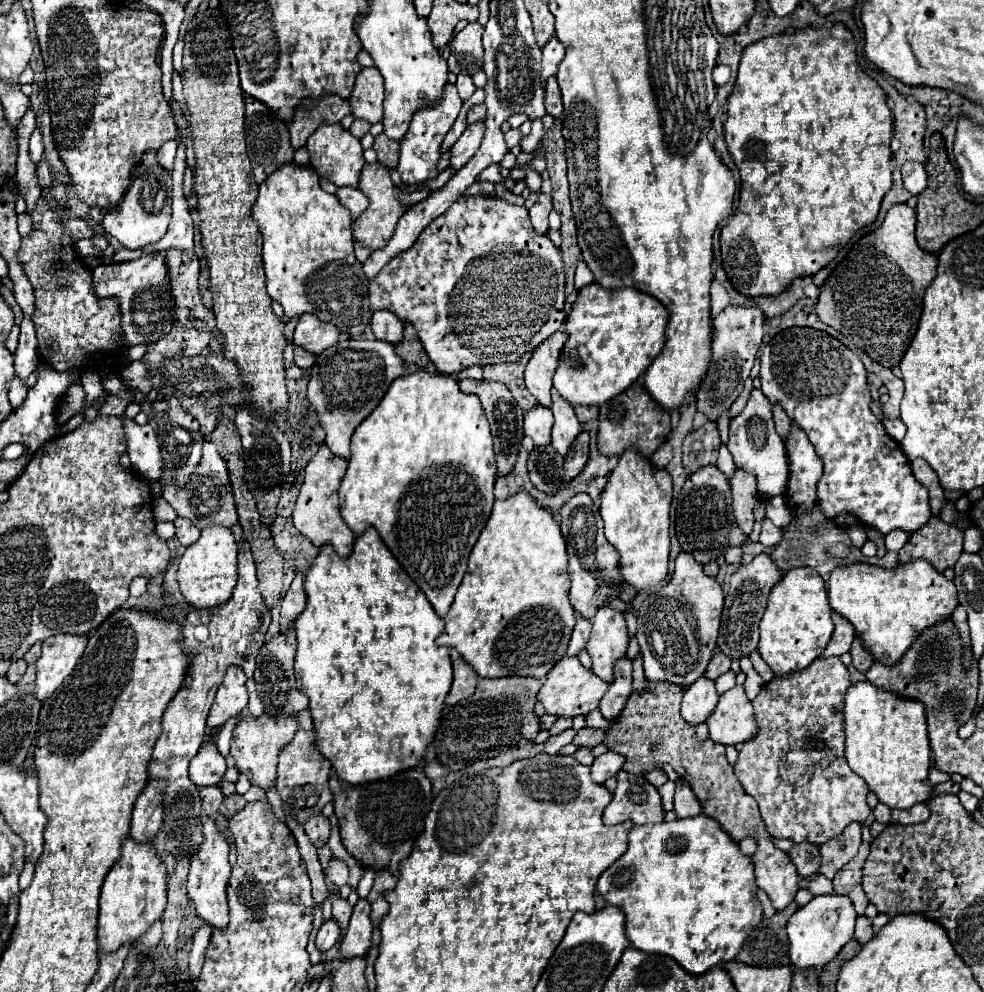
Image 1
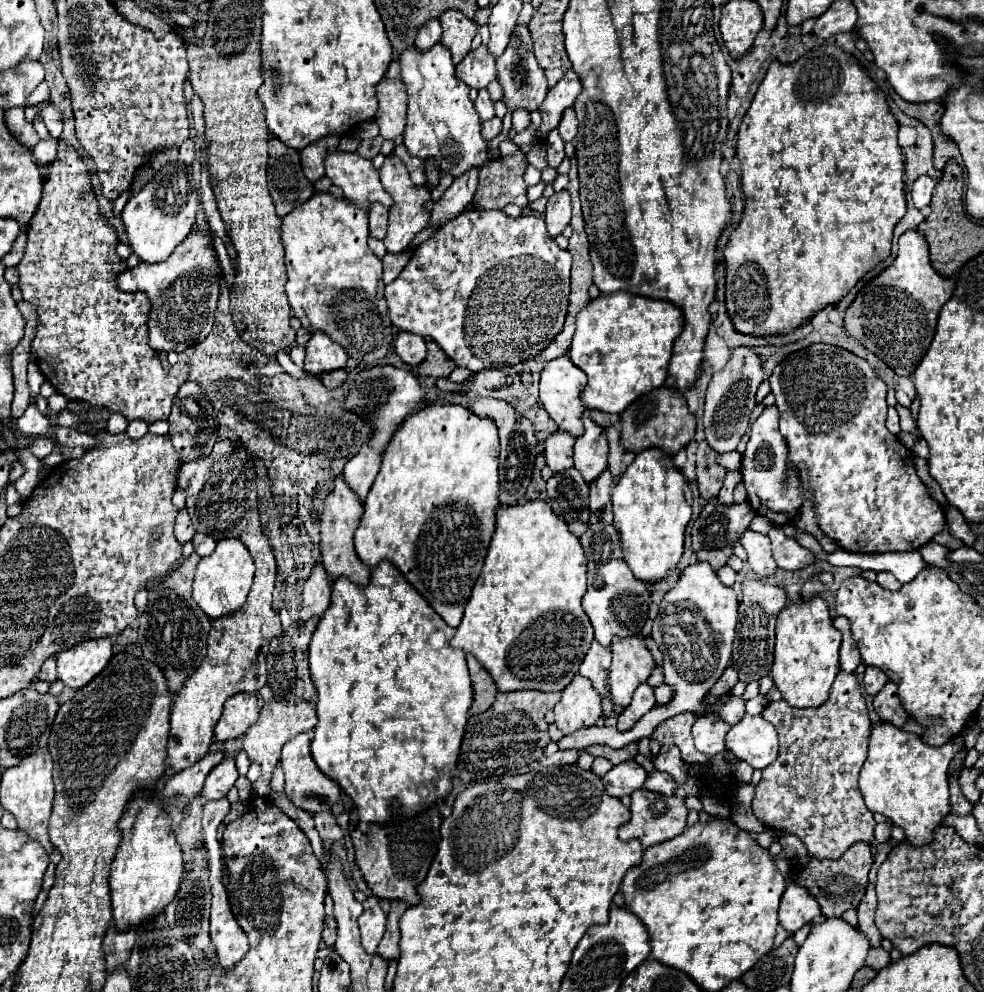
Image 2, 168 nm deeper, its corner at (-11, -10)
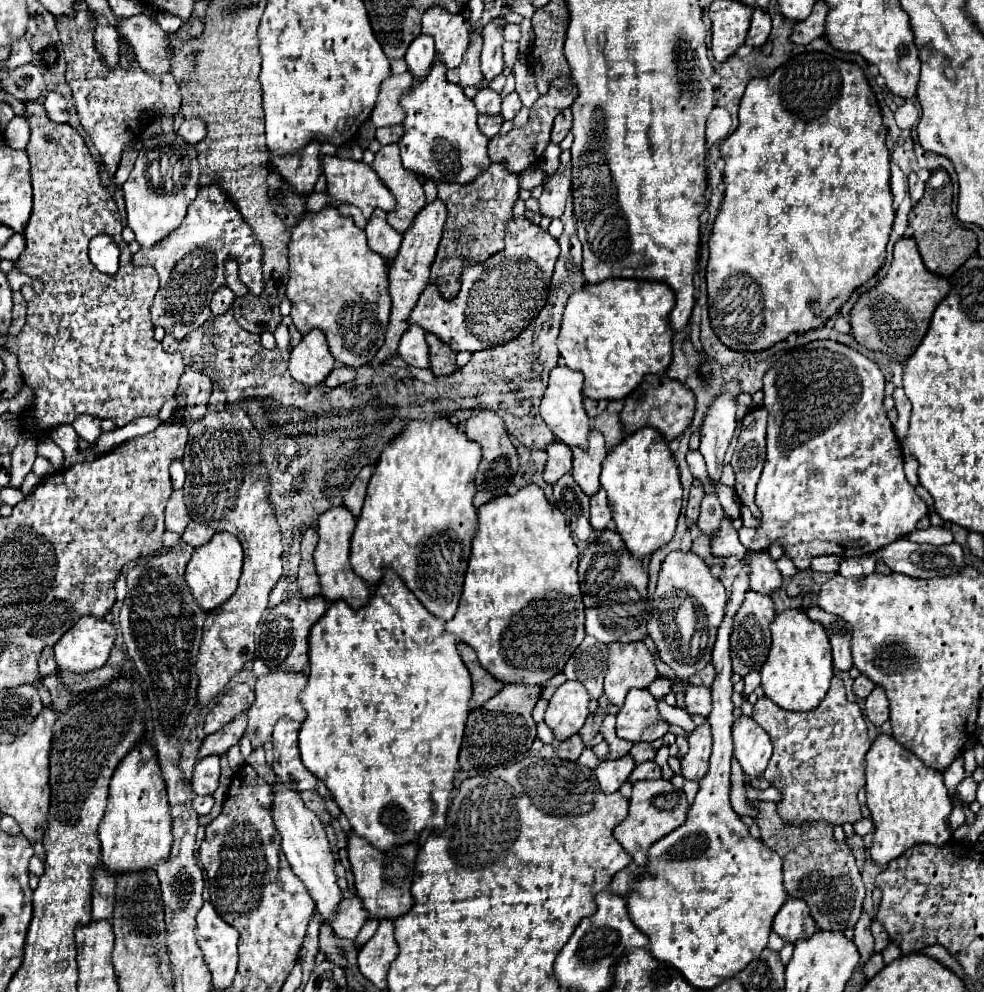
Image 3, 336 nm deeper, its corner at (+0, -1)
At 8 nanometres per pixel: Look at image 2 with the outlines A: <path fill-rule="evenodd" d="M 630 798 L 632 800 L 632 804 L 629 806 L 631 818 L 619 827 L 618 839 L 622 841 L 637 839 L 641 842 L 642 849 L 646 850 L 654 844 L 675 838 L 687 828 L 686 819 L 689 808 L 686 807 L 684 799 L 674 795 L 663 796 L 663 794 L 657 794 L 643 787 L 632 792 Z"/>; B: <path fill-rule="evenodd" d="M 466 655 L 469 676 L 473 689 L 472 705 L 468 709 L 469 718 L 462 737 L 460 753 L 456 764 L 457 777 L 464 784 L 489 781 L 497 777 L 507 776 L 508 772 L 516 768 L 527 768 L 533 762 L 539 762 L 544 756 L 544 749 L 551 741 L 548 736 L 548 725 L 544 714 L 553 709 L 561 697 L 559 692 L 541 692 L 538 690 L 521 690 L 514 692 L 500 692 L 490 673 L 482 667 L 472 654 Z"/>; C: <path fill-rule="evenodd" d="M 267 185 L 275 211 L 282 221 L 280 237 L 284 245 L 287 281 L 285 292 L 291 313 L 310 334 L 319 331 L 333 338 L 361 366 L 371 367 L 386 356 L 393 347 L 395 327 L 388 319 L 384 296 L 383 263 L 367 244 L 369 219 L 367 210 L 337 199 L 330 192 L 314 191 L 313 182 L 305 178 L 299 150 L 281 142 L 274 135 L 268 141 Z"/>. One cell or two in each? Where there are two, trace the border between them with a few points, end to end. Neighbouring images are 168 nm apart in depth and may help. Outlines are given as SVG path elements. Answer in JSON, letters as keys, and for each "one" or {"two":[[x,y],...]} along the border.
{"A":"one","B":{"two":[[498,690],[492,703],[483,712],[469,715]]},"C":{"two":[[315,191],[298,205],[281,219]]}}

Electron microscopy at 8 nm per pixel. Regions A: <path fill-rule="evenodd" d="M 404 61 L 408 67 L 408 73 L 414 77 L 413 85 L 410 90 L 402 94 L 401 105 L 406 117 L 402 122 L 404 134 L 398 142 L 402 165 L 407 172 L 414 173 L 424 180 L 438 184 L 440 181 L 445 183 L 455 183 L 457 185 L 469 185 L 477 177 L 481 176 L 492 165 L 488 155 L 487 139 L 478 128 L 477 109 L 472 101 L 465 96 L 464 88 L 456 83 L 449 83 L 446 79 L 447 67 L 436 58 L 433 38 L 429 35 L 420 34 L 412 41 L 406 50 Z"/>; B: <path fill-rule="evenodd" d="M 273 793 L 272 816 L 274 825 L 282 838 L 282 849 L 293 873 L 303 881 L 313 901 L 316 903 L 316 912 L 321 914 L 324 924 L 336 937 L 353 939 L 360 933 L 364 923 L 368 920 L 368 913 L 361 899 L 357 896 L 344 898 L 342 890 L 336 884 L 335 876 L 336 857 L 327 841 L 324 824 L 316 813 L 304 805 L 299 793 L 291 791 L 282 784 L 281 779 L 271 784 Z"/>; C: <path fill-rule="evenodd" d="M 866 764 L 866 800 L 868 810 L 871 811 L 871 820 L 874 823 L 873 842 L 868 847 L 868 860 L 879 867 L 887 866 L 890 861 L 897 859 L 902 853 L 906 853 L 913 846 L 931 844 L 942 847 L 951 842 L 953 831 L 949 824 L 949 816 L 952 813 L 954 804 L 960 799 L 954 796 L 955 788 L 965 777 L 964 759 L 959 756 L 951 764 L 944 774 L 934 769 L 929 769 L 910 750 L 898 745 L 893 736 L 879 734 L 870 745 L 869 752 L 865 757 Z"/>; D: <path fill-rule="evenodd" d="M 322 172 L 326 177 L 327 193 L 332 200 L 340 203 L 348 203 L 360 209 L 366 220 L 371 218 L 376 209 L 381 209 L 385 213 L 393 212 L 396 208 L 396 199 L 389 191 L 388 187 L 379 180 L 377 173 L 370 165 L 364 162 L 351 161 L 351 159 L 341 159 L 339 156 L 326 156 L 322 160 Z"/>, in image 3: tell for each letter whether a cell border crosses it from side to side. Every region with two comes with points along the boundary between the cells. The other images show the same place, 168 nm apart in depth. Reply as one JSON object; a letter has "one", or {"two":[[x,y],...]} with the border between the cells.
{"A":{"two":[[436,58],[429,67],[429,72],[424,77],[414,78]]},"B":{"two":[[343,897],[333,915],[324,921]]},"C":{"two":[[943,774],[943,783],[953,804]]},"D":"one"}

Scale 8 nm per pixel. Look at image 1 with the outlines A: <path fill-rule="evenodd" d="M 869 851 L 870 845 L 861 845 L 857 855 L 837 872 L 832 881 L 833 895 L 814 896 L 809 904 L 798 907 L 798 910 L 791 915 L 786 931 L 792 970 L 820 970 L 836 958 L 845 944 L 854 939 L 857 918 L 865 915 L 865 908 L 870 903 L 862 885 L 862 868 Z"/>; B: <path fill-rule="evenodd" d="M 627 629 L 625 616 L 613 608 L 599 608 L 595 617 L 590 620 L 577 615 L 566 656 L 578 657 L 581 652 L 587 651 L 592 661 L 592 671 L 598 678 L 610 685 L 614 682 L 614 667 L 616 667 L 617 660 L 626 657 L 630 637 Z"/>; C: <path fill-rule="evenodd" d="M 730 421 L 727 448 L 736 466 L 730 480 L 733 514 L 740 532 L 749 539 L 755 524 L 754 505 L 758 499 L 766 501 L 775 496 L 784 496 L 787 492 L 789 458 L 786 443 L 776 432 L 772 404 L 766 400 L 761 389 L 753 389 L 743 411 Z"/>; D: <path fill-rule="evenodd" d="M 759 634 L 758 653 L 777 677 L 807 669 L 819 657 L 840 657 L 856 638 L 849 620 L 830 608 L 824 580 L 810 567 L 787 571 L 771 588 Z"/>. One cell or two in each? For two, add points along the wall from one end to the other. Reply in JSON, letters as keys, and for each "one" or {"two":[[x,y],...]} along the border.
{"A":{"two":[[834,893],[848,898],[858,915]]},"B":{"two":[[590,620],[591,628],[585,647],[586,650]]},"C":{"two":[[736,469],[746,471],[756,480],[755,489],[758,498]]},"D":{"two":[[832,611],[830,618],[833,629],[822,651],[822,656]]}}

